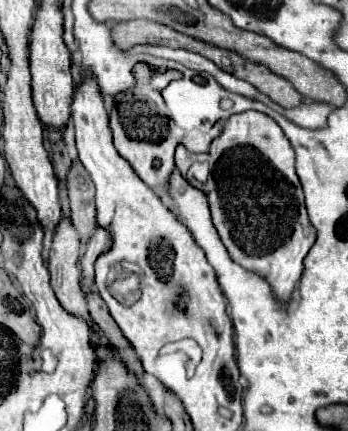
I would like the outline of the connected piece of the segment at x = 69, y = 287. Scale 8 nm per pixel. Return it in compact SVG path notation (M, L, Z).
M63 218L53 236L53 246L47 262L47 270L51 274L51 288L55 290L57 300L69 314L79 316L89 326L93 326L95 322L91 322L85 296L79 284L81 282L81 272L77 268L79 256L81 256L79 236L73 224Z

